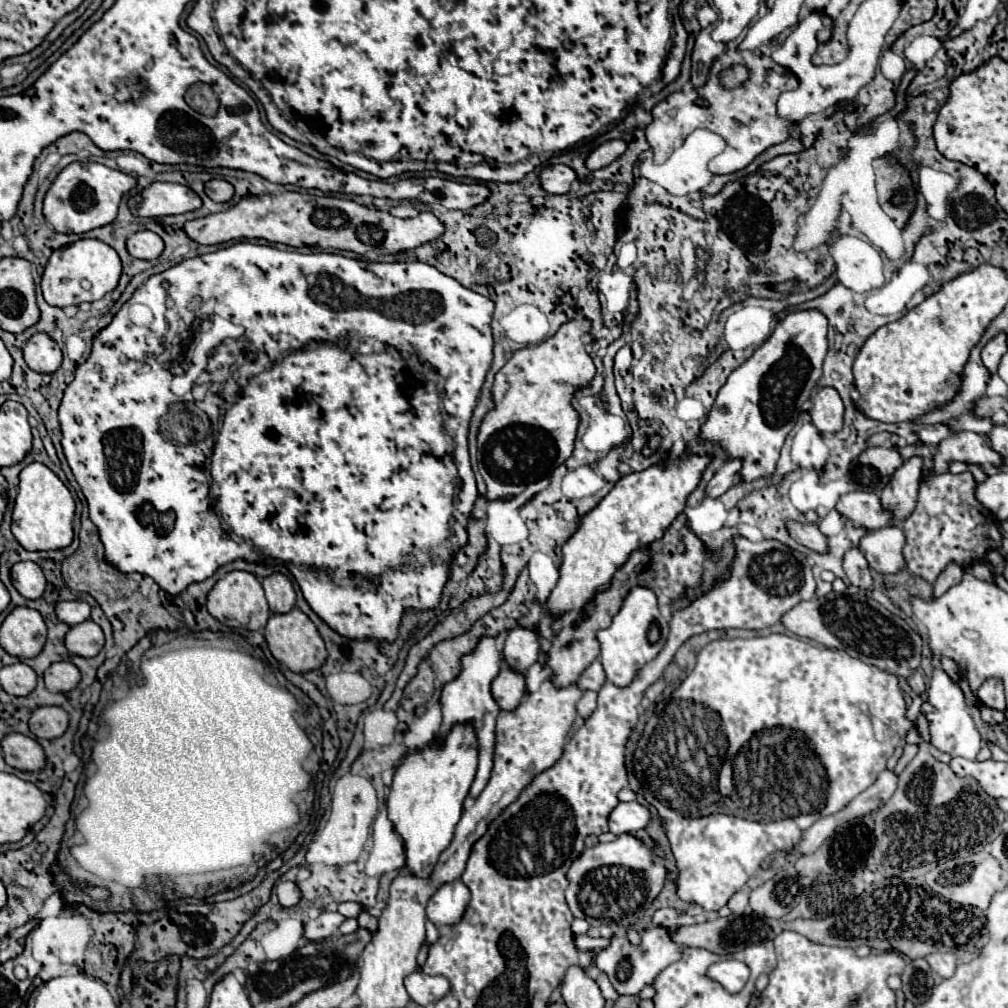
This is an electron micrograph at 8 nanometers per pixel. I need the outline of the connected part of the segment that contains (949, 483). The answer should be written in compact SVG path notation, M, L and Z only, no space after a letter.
M924 466L916 510L902 524L906 536L904 558L914 576L934 584L950 562L970 568L976 562L984 562L988 550L1000 550L1002 534L998 530L998 520L976 500L974 490L976 482L970 472L932 474L930 468Z

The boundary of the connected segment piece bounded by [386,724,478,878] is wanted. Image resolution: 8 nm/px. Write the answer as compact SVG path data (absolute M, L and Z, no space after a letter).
M470 724L454 726L442 746L428 746L402 760L396 768L388 794L388 818L404 842L406 868L412 876L428 878L438 856L454 838L454 828L462 816L462 802L476 774L478 748L476 734Z

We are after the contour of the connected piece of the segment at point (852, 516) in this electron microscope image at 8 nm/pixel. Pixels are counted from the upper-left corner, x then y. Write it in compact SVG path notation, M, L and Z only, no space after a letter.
M850 492L844 494L838 504L836 510L852 522L852 526L856 528L864 528L864 530L878 530L890 524L890 514L886 514L886 510L882 510L880 506L880 498L874 492Z

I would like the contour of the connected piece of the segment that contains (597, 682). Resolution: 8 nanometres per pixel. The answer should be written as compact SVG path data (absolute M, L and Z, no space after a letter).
M594 660L584 672L582 676L578 678L578 686L580 690L594 690L598 692L606 682L606 674L604 674L604 668L600 664L600 660Z

